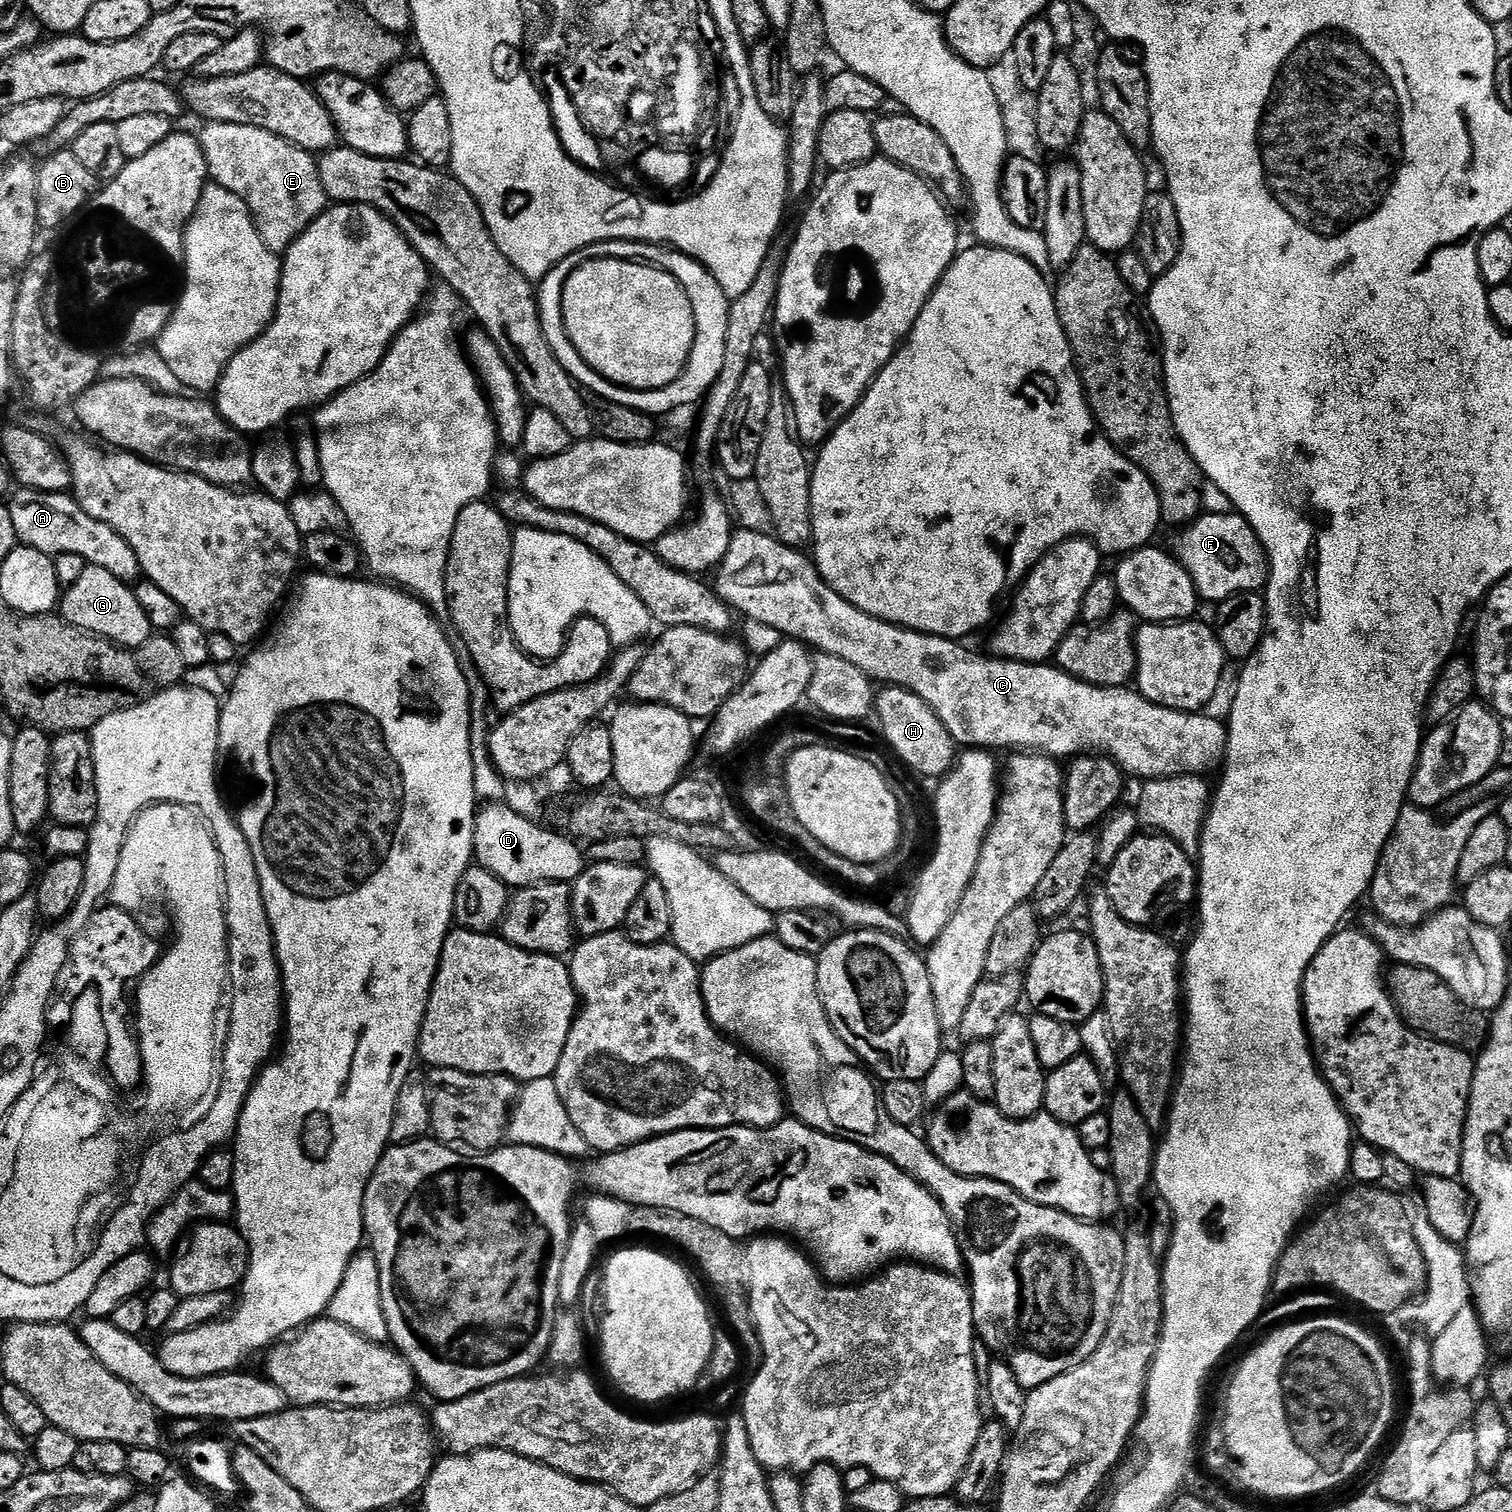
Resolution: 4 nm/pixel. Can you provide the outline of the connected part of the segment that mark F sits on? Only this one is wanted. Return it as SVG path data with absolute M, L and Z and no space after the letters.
M1201 514L1183 529L1174 555L1188 573L1201 601L1219 602L1239 592L1260 592L1268 583L1268 555L1258 534L1239 514Z

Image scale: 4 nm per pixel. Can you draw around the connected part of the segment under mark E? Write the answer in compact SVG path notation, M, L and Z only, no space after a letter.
M208 122L203 127L204 129L198 132L198 139L206 154L209 177L226 190L230 190L230 194L238 194L238 198L246 202L258 234L262 242L266 242L269 250L277 254L287 252L288 247L326 211L330 204L326 190L322 186L317 157L306 149L299 148L297 144L282 139L278 134L267 132L258 126Z

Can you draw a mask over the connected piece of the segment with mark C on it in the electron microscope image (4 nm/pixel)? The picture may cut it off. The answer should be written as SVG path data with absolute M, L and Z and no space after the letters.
M737 531L723 562L715 569L714 587L728 605L749 621L772 626L784 638L799 640L816 652L843 658L858 666L858 670L862 670L873 682L881 680L881 685L896 685L912 691L929 704L957 745L968 750L1027 750L1053 758L1075 758L1091 750L1108 756L1129 777L1141 776L1144 782L1165 780L1167 776L1215 773L1223 765L1224 751L1228 745L1228 730L1223 719L1215 720L1212 716L1204 716L1208 714L1183 712L1155 704L1128 686L1103 688L1097 684L1087 684L1085 680L1079 680L1077 676L1071 676L1048 662L1029 664L1027 660L979 656L963 648L960 640L929 636L926 632L900 628L897 624L879 620L838 595L820 577L815 563L809 557L807 560L804 554L783 544L775 535Z

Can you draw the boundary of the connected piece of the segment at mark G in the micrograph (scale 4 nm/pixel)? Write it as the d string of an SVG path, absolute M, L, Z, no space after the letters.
M87 566L81 578L69 588L63 589L58 612L67 624L73 624L83 632L90 632L101 640L110 640L125 649L134 650L154 635L146 611L138 604L135 591L125 581L114 578L110 570Z

